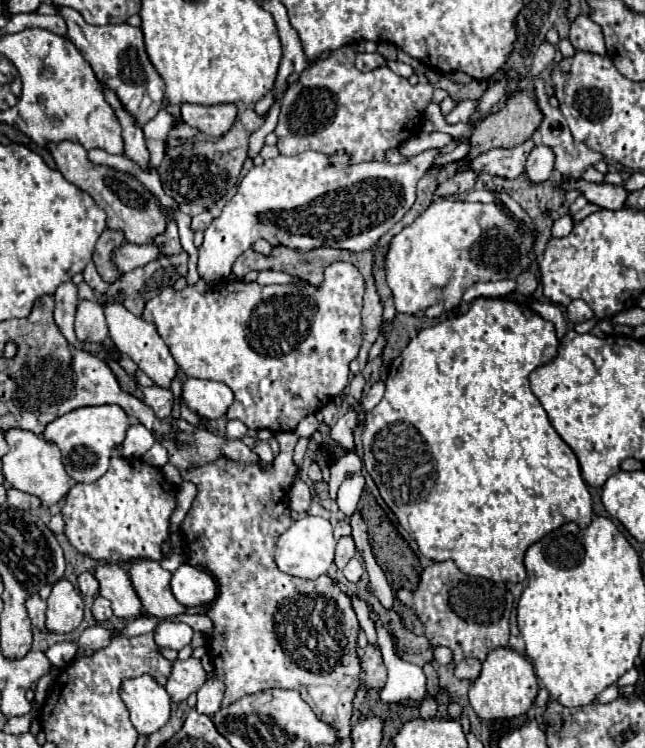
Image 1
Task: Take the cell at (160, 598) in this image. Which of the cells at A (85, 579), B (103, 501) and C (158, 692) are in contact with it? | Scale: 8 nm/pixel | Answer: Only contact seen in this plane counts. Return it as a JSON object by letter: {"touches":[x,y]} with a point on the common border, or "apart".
{"A":"apart","B":{"touches":[144,558]},"C":"apart"}

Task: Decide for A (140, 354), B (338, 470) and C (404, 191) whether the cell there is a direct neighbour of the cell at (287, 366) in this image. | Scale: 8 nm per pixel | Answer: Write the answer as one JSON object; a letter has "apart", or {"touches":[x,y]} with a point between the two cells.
{"A":{"touches":[162,339]},"B":"apart","C":{"touches":[214,286]}}

